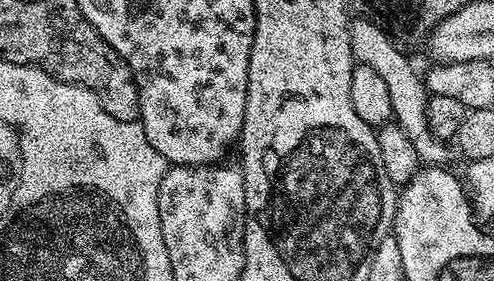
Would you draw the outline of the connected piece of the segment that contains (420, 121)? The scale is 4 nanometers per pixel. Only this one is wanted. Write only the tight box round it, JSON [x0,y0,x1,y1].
[350,19,446,167]

